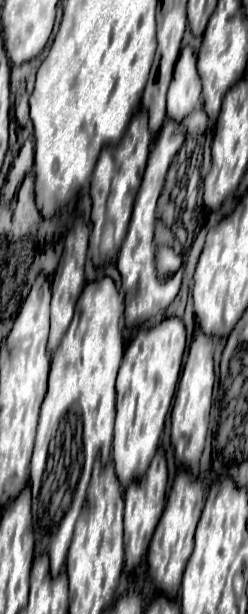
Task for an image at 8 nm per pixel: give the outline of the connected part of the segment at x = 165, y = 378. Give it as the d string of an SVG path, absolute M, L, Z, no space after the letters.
M164 318L158 326L140 332L124 350L124 358L116 380L116 424L112 442L112 460L120 484L126 488L132 480L138 480L158 444L164 430L164 418L172 404L176 382L182 368L182 354L186 348L186 330L180 318Z

